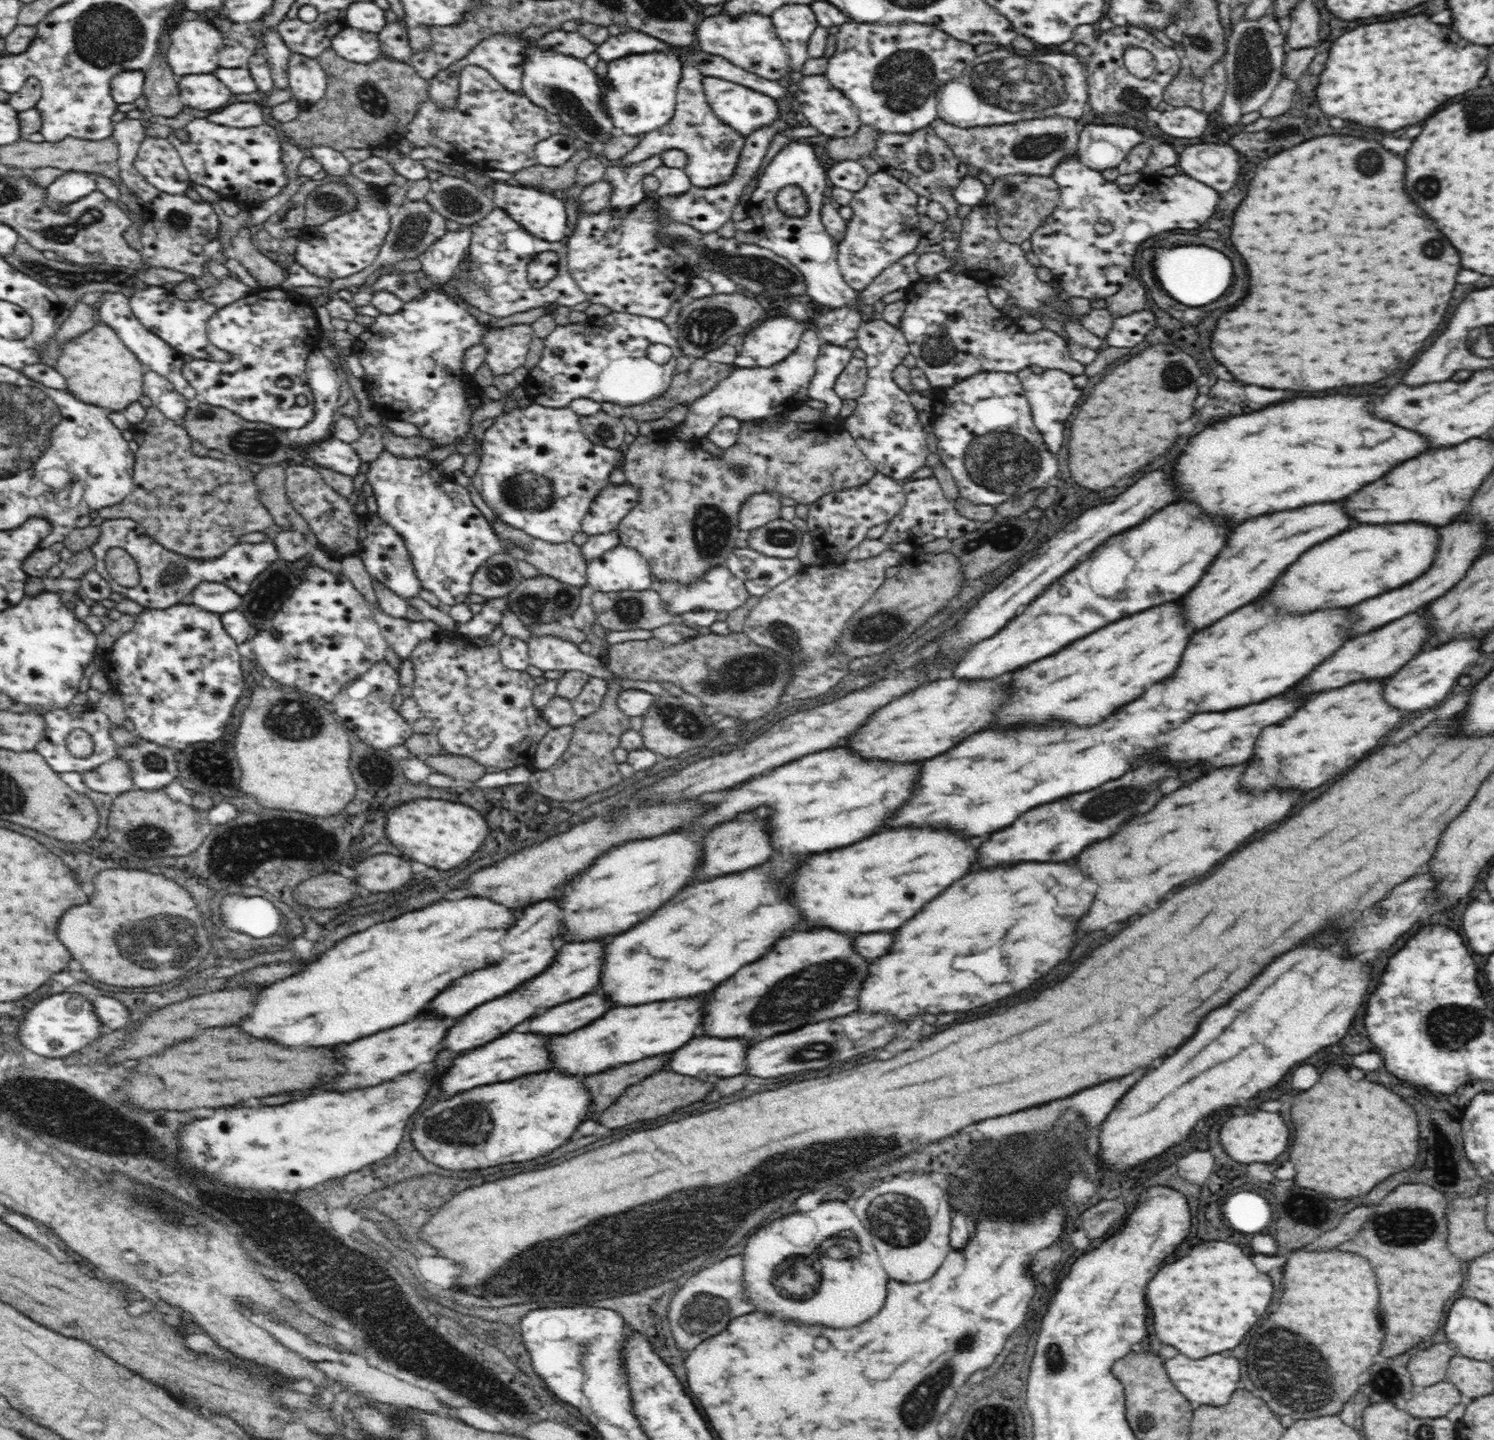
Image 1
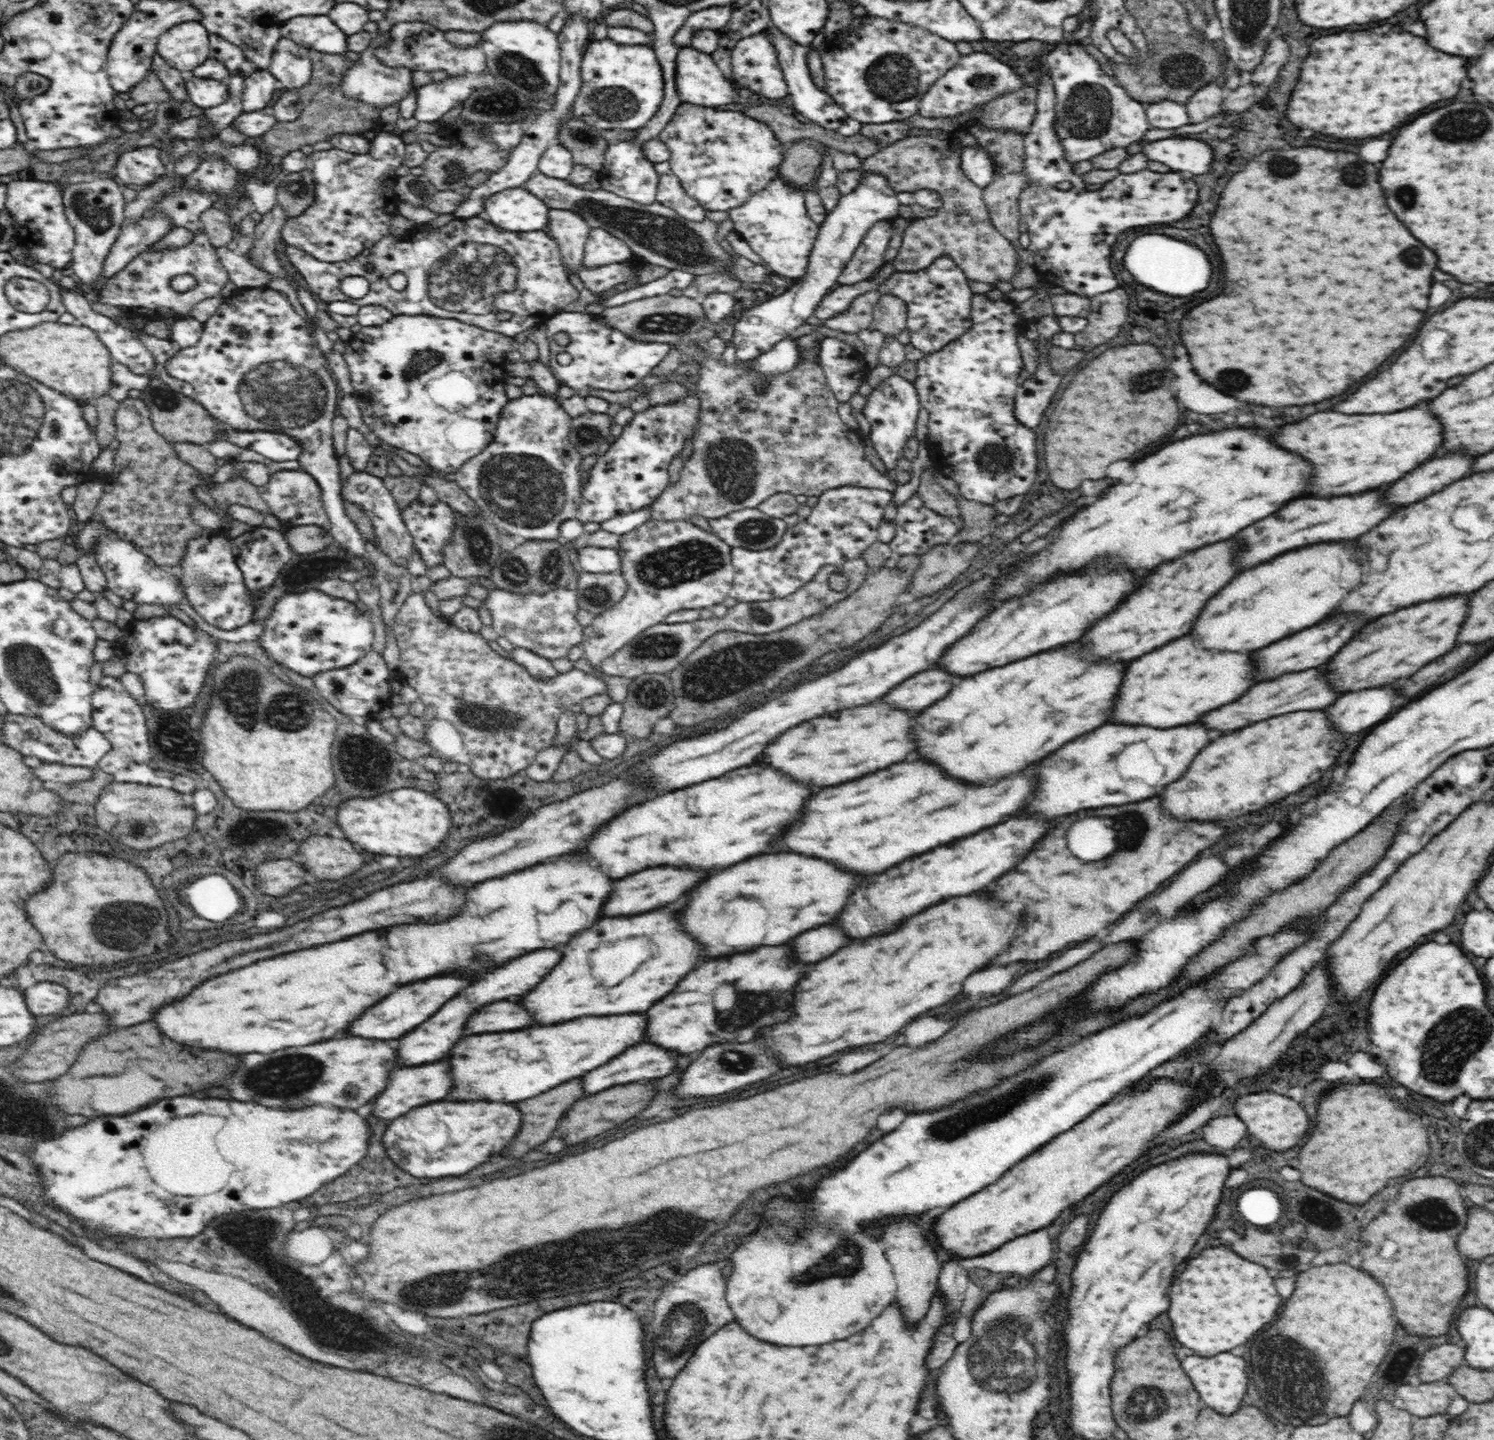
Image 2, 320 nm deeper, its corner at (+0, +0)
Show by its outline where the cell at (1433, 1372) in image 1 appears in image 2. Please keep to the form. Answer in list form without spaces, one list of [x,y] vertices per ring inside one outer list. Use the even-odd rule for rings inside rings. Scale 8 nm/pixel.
[[[1442,1344],[1428,1350],[1420,1362],[1420,1380],[1422,1383],[1436,1382],[1446,1378],[1454,1368],[1458,1368],[1464,1360],[1464,1348],[1454,1344]]]

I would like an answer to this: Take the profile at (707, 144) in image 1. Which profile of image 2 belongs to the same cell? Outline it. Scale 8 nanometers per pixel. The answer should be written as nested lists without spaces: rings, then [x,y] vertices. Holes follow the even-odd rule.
[[[681,104],[658,138],[670,152],[668,162],[672,172],[678,177],[686,193],[696,199],[705,211],[729,212],[742,206],[753,194],[764,190],[779,176],[779,166],[784,161],[785,151],[772,129],[740,111]]]

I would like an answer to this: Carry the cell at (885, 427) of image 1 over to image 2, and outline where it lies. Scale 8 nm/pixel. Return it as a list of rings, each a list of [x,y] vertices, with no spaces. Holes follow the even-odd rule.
[[[894,374],[878,384],[872,396],[868,398],[868,404],[863,406],[861,411],[867,418],[867,422],[871,424],[869,440],[872,441],[872,446],[885,463],[886,468],[894,468],[896,460],[902,458],[902,448],[906,440],[914,434],[920,408],[919,394],[913,382]]]

